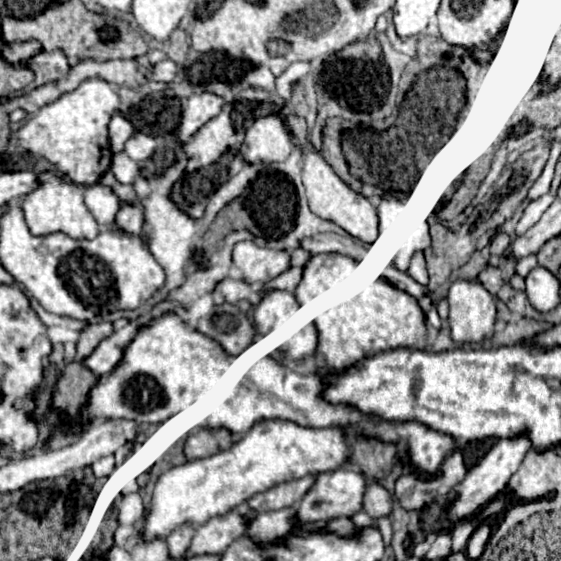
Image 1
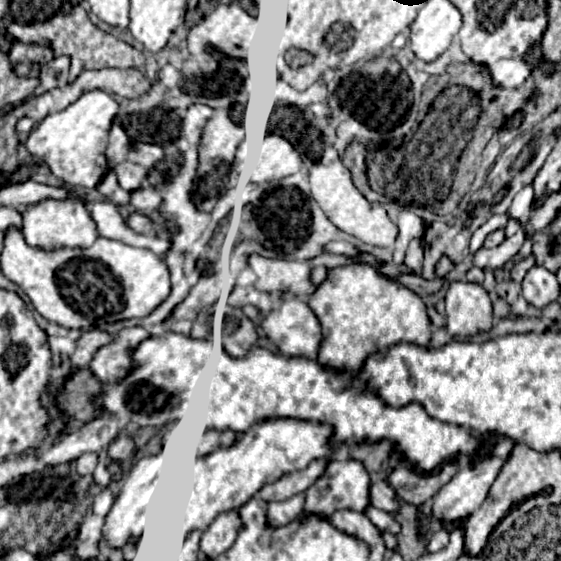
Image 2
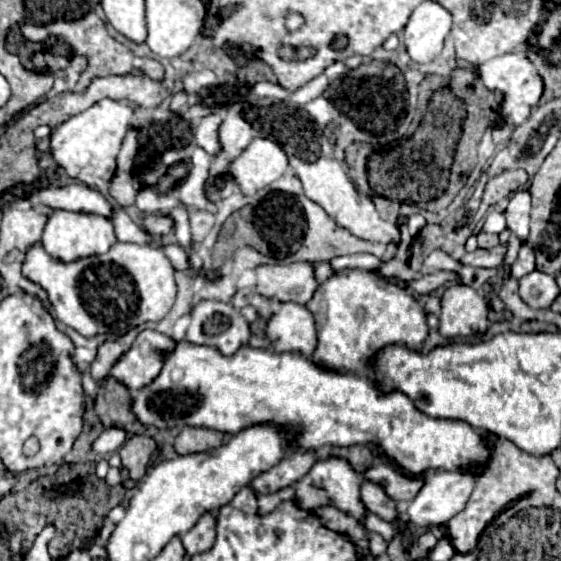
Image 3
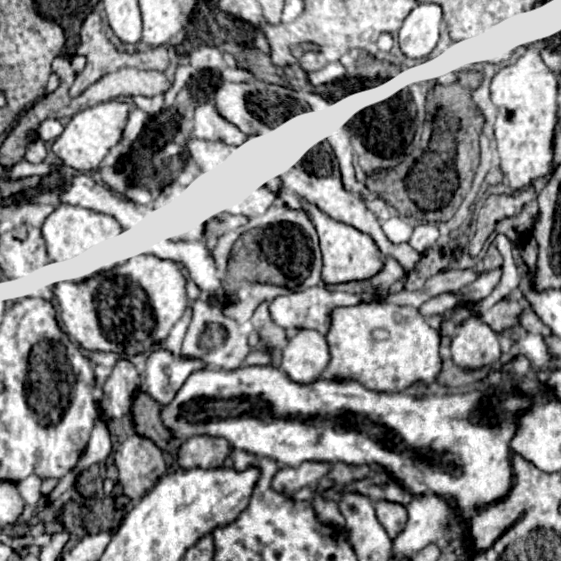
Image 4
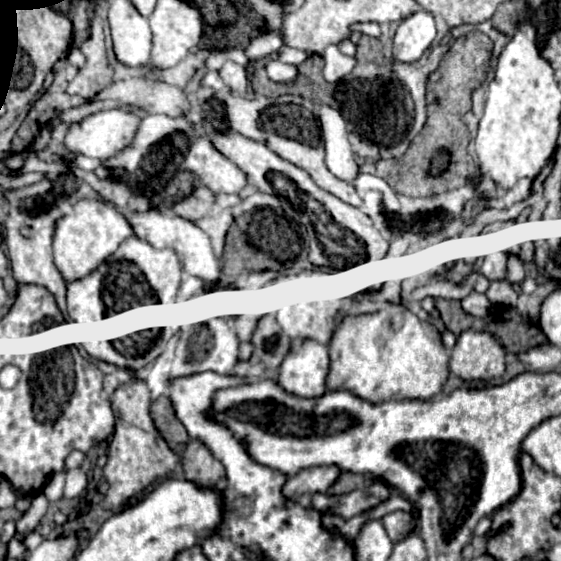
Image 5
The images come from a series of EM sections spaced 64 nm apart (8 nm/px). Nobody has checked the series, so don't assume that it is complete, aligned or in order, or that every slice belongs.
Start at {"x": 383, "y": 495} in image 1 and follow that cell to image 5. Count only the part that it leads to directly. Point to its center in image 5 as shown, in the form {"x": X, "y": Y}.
{"x": 398, "y": 525}

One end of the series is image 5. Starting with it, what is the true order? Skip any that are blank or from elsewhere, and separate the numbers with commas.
5, 4, 3, 2, 1

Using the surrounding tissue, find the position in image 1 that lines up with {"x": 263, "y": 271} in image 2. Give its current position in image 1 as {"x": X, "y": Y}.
{"x": 257, "y": 267}

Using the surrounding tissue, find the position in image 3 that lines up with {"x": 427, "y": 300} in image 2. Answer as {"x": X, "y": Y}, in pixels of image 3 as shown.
{"x": 419, "y": 298}

